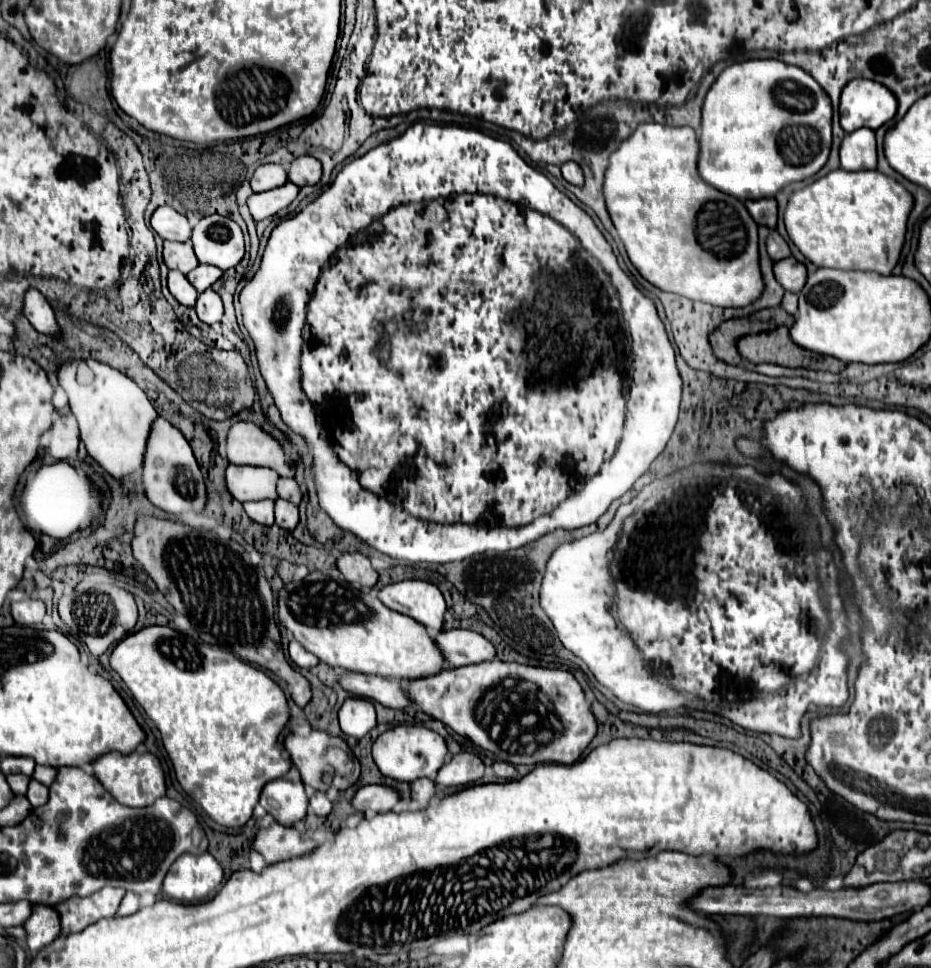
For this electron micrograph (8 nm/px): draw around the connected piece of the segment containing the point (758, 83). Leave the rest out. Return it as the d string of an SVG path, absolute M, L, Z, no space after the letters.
M750 59L734 63L716 77L706 93L698 141L698 173L708 185L744 201L774 197L784 185L812 177L828 161L832 145L830 97L806 71L778 59Z

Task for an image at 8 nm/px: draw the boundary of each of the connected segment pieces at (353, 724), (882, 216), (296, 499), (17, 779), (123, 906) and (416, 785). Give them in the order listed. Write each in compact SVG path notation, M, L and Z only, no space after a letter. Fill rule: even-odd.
M358 697L346 699L338 715L340 715L340 727L342 727L342 731L348 737L354 737L358 741L362 737L366 737L376 727L374 707L366 699L358 699Z
M830 171L790 195L784 225L792 243L816 267L876 271L890 275L904 243L912 195L880 171Z
M290 477L290 479L278 479L278 483L276 483L276 493L278 493L278 497L280 499L286 499L286 501L290 501L290 503L294 503L294 505L298 505L300 503L300 499L302 499L302 493L300 493L300 487L298 487L298 483Z
M8 775L8 785L10 789L16 793L16 795L26 795L28 791L28 783L30 783L30 777L26 775Z
M126 893L122 903L120 903L120 909L118 909L118 915L130 915L130 913L136 913L140 909L140 897L136 893Z
M418 779L412 783L412 799L420 803L420 809L428 807L428 801L434 793L436 793L436 787L434 787L434 781L430 779Z

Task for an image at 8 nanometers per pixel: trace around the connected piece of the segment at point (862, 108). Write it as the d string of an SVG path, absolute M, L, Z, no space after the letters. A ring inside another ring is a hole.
M852 79L844 89L840 97L840 125L844 131L856 131L860 127L878 129L886 121L890 121L896 115L896 99L894 93L890 93L884 85L874 83L870 79Z

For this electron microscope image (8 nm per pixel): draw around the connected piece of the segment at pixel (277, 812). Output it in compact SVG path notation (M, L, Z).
M280 777L264 785L260 795L260 805L270 815L274 815L278 823L294 825L298 819L306 817L308 797L304 793L302 781L294 783L286 777Z

